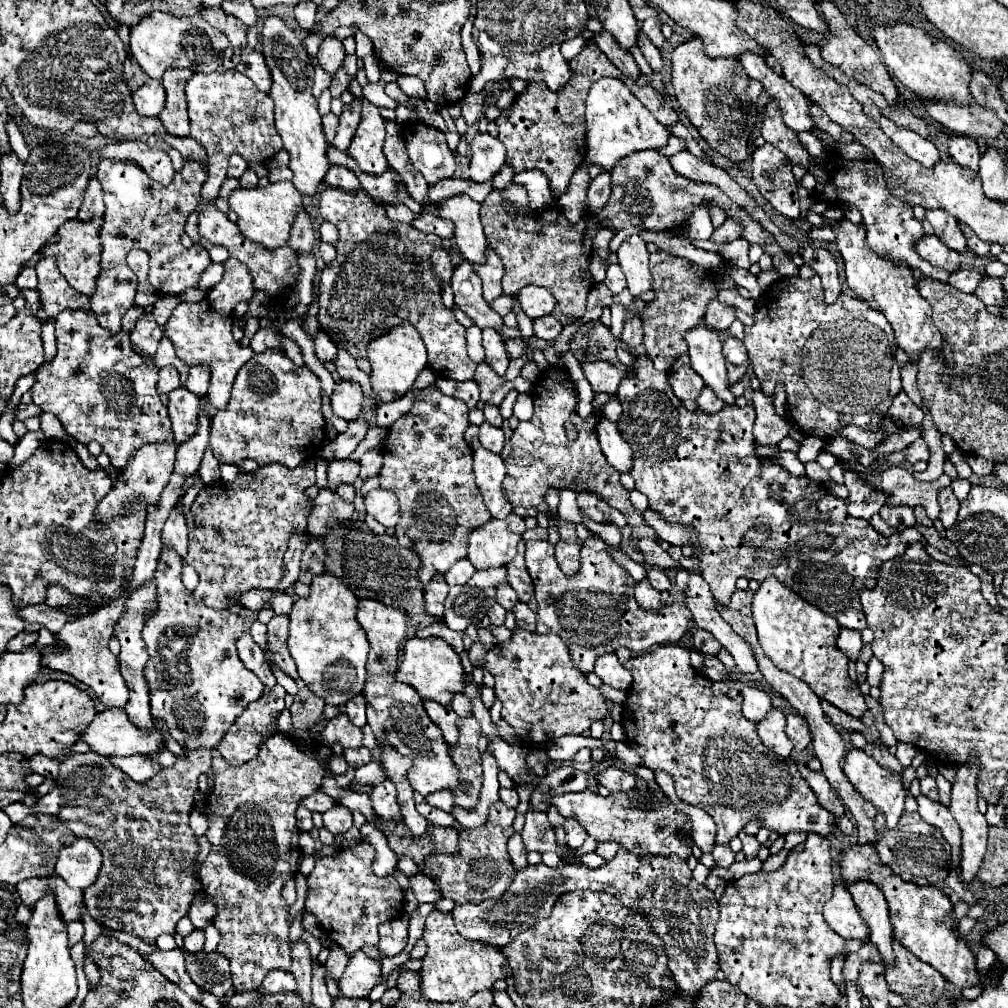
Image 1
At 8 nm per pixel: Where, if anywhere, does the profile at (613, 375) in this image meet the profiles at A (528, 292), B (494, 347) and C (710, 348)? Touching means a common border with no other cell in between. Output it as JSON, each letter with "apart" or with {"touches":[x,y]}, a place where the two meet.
{"A":"apart","B":"apart","C":"apart"}

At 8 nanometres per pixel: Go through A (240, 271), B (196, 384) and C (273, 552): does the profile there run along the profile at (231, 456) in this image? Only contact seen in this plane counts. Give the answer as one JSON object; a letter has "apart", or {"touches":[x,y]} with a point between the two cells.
{"A":{"touches":[233,383]},"B":"apart","C":{"touches":[287,466]}}

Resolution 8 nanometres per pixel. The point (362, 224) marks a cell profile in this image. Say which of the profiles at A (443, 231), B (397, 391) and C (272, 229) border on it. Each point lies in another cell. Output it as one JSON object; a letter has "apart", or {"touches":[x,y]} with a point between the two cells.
{"A":{"touches":[425,232]},"B":{"touches":[394,326]},"C":"apart"}

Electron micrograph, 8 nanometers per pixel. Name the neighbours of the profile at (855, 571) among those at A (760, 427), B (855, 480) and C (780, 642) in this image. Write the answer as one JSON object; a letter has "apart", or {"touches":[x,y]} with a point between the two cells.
{"A":{"touches":[753,423]},"B":{"touches":[853,516]},"C":{"touches":[803,598]}}

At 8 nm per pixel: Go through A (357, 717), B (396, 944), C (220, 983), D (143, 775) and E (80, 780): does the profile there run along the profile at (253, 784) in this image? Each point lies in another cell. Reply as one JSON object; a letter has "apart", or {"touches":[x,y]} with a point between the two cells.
{"A":"apart","B":"apart","C":{"touches":[227,960]},"D":"apart","E":{"touches":[200,878]}}

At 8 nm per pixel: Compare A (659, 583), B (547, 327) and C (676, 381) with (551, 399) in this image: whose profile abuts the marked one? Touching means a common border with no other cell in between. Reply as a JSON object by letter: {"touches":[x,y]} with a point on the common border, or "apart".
{"A":{"touches":[659,568]},"B":"apart","C":"apart"}

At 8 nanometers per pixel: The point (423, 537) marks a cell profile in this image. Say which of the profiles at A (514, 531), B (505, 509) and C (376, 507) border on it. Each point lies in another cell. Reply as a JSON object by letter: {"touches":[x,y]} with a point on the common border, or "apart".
{"A":{"touches":[471,533]},"B":{"touches":[479,487]},"C":{"touches":[397,500]}}

